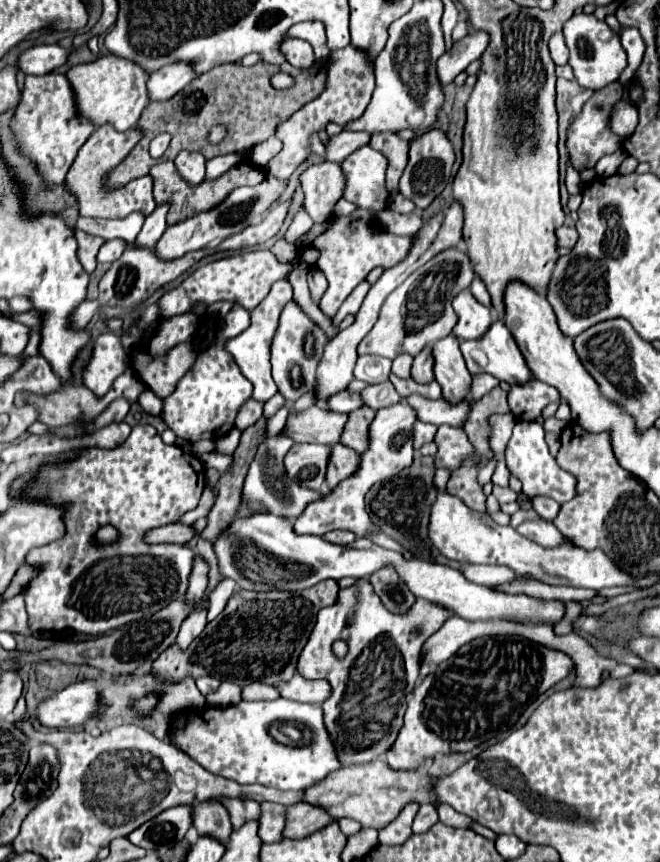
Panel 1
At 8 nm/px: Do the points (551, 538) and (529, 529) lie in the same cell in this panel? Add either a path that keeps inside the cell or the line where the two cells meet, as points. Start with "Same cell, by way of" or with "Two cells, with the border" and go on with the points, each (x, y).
Same cell, by way of (540, 532)

